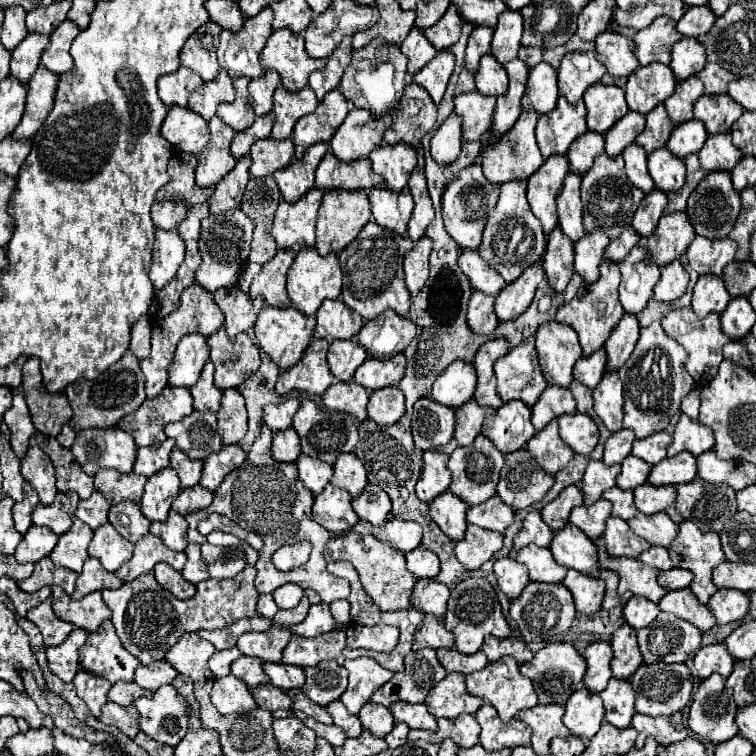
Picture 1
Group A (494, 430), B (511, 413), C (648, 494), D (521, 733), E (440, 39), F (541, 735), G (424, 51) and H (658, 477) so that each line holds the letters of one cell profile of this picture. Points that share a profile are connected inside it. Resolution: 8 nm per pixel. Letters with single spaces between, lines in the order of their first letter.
A B
C
D
E
F
G
H

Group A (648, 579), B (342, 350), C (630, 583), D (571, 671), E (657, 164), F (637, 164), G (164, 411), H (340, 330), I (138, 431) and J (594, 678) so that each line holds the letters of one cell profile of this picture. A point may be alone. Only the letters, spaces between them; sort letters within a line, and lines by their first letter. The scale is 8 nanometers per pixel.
A C
B
D
E
F
G I
H
J

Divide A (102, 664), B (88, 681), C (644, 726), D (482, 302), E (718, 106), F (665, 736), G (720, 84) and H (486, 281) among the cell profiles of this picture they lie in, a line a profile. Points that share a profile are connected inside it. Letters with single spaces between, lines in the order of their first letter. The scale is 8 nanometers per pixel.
A
B
C F
D
E
G
H

